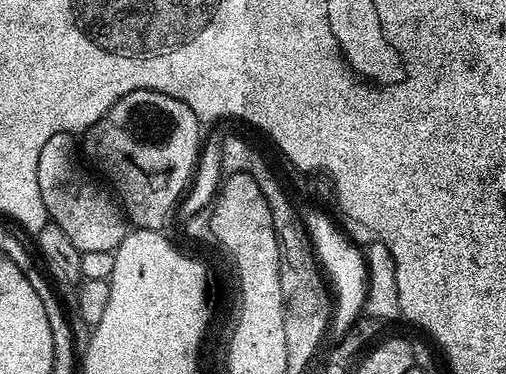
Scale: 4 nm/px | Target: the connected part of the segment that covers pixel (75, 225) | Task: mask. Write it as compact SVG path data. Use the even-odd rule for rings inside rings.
M70 133L54 135L46 142L46 147L42 147L42 155L38 155L36 164L36 182L38 191L42 191L42 203L46 203L51 224L62 227L81 253L115 251L126 232L125 214L111 196L108 198L92 182L91 175L80 166L79 156L77 138Z

